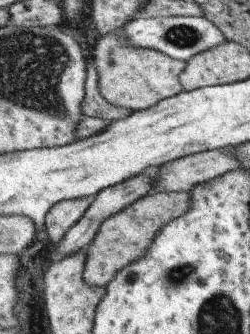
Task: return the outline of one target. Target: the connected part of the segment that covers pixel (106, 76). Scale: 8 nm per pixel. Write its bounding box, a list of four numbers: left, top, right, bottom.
[91,29,186,111]

